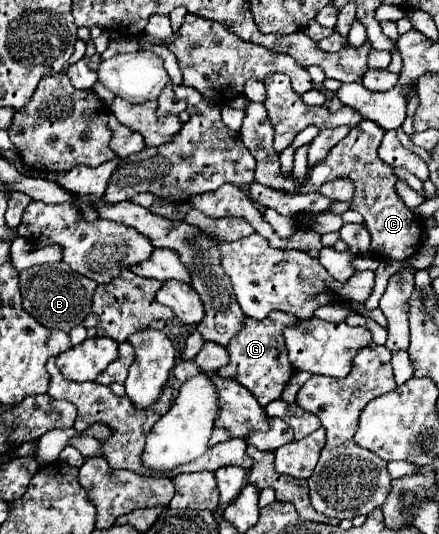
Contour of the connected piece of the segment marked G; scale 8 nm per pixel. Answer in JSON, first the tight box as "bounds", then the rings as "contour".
{"bounds":[217,312,297,408],"contour":[[[271,312],[269,318],[265,318],[265,320],[245,318],[243,330],[227,346],[229,364],[223,366],[223,368],[219,368],[217,376],[237,380],[241,386],[245,386],[257,398],[257,402],[263,408],[269,402],[279,400],[281,392],[283,392],[283,388],[287,384],[287,380],[295,372],[293,364],[289,362],[287,348],[283,344],[283,328],[287,328],[287,324],[295,324],[295,320],[297,318],[291,316],[291,314],[287,314],[287,312]]]}

